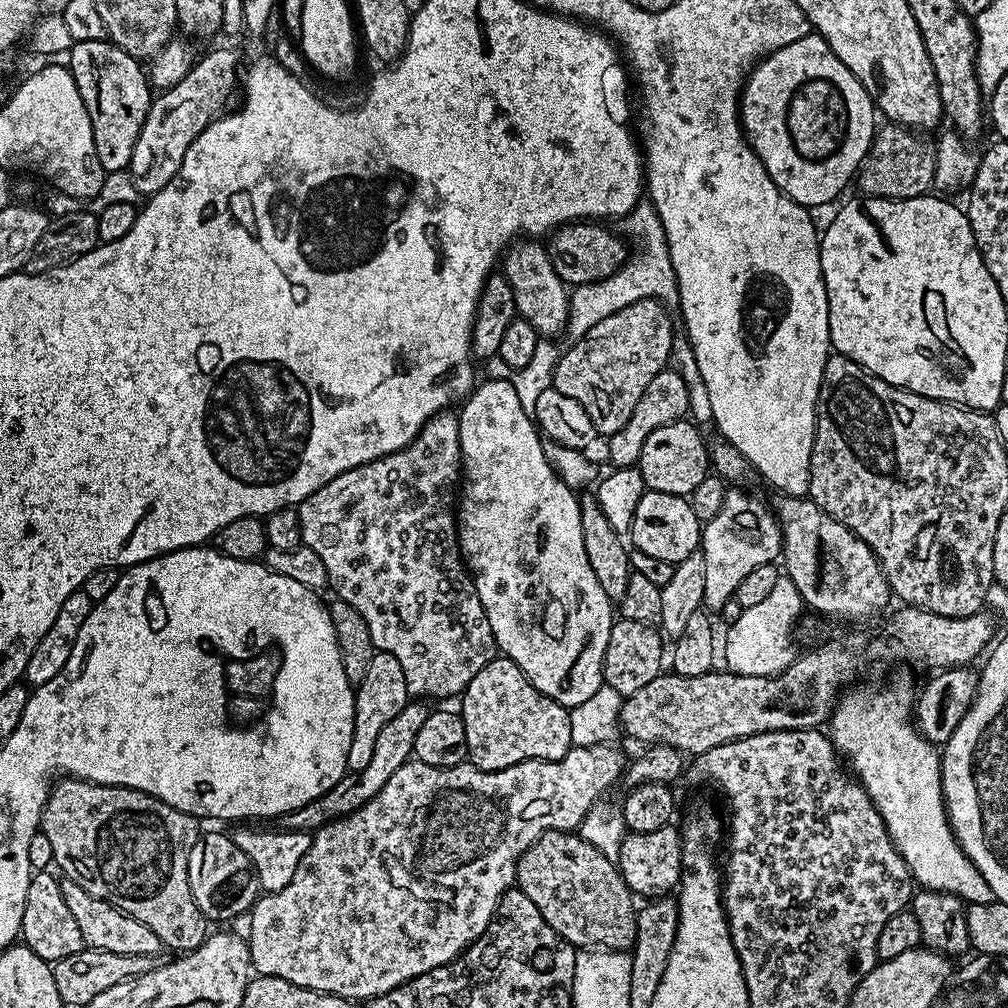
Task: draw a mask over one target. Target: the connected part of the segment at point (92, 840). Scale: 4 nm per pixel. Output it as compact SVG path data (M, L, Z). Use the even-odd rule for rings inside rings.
M60 778L51 785L50 791L47 793L44 802L44 812L40 816L39 831L46 834L46 839L50 841L50 846L54 850L54 864L58 869L64 871L63 875L69 880L78 882L78 886L82 886L82 890L86 890L86 894L90 894L99 900L105 900L114 905L118 910L122 910L126 914L130 914L134 918L138 918L138 922L142 922L142 926L150 926L150 930L154 930L154 934L158 934L161 945L165 949L177 948L177 953L192 952L201 942L208 939L210 935L209 921L204 919L202 910L198 910L198 906L194 902L194 898L190 894L190 882L188 881L188 863L190 862L190 850L194 850L197 840L202 835L202 828L199 828L197 817L186 814L182 810L170 807L166 802L162 802L156 796L151 796L145 792L139 792L133 788L123 788L122 786L114 786L113 784L95 784L89 780L78 780L75 778Z

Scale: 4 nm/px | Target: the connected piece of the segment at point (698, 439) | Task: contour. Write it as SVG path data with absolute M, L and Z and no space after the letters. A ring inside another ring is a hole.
M683 418L658 426L642 445L638 467L649 492L674 494L685 498L691 496L694 486L710 474L710 448L704 444L704 436L691 419Z

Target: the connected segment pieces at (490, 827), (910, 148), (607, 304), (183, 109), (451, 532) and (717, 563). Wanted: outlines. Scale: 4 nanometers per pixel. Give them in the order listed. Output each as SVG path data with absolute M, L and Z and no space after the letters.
M611 743L596 744L588 747L571 747L568 753L557 760L523 760L509 768L503 768L497 772L483 772L482 769L476 767L471 762L465 762L454 766L453 768L439 768L438 766L426 766L426 762L418 759L411 759L405 762L402 766L398 766L398 770L394 770L394 775L391 776L390 782L386 782L386 786L382 786L382 790L378 790L378 794L374 798L370 798L370 802L366 802L366 806L362 806L358 810L354 810L348 816L343 816L337 820L331 820L326 826L322 826L317 832L311 833L312 841L310 842L310 850L306 850L306 854L302 858L302 862L298 862L298 870L294 870L294 878L290 878L290 882L286 882L286 886L282 886L282 890L277 892L264 892L263 895L257 899L256 903L250 909L250 917L252 921L248 924L248 932L246 931L246 939L248 941L248 951L252 954L252 968L255 969L259 975L273 976L274 978L286 978L286 982L290 982L299 988L309 988L315 992L328 992L332 996L341 996L347 1000L355 1000L357 1002L367 1002L374 996L381 996L390 990L394 990L398 986L402 986L406 982L410 982L416 976L426 974L430 970L434 970L443 964L449 964L451 960L456 959L469 944L484 933L493 916L496 915L496 907L500 905L500 899L508 893L508 889L513 887L516 883L516 863L519 862L520 856L530 847L538 837L547 832L571 832L581 822L584 817L592 811L594 805L601 799L600 796L612 783L621 779L622 773L626 768L626 759L622 753L616 749Z
M884 122L876 129L872 145L855 177L855 187L860 187L865 197L878 200L905 200L915 196L927 196L933 191L936 169L936 144L931 140L919 140L917 133L903 124Z
M650 202L636 204L632 207L632 211L623 217L622 224L624 224L623 235L627 237L632 244L633 242L636 243L638 248L634 249L633 247L631 249L627 260L616 273L610 274L609 277L602 278L601 281L578 285L571 289L570 307L568 309L568 327L566 329L566 336L569 336L569 341L575 342L581 340L586 334L586 330L590 330L590 326L598 326L598 322L602 322L602 318L610 318L610 314L614 314L634 302L656 300L669 310L679 309L680 291L678 290L678 278L674 274L674 266L670 262L670 250L666 242L666 234L664 233L662 222L656 213L655 206Z
M216 48L201 60L199 57L182 82L163 89L153 99L146 122L142 122L142 134L138 134L138 142L134 142L134 158L130 158L127 166L127 171L132 172L132 184L141 192L141 197L153 196L176 177L190 142L225 111L228 95L238 88L236 67L239 64L239 58L230 49Z
M441 410L431 416L422 426L422 430L416 439L412 440L397 452L391 452L389 456L380 456L377 460L366 462L354 470L346 470L338 474L330 482L326 482L314 494L310 494L298 505L301 526L302 544L314 550L322 563L326 566L328 584L336 591L339 599L350 602L362 618L366 618L366 626L370 626L370 638L377 650L386 654L394 654L406 674L406 690L409 697L428 698L433 696L436 700L444 700L447 696L459 697L468 683L486 666L495 660L498 655L494 630L490 630L490 622L486 618L486 610L482 610L482 602L476 593L476 583L464 563L464 557L460 554L460 542L458 539L458 485L462 480L462 465L460 463L460 417L455 411Z
M729 490L726 502L722 502L722 510L707 520L700 534L698 551L706 558L703 607L712 614L719 614L722 606L735 597L742 578L746 578L754 566L779 561L782 556L784 535L780 533L780 521L775 511L769 505L767 508L758 497L740 491L744 490Z

